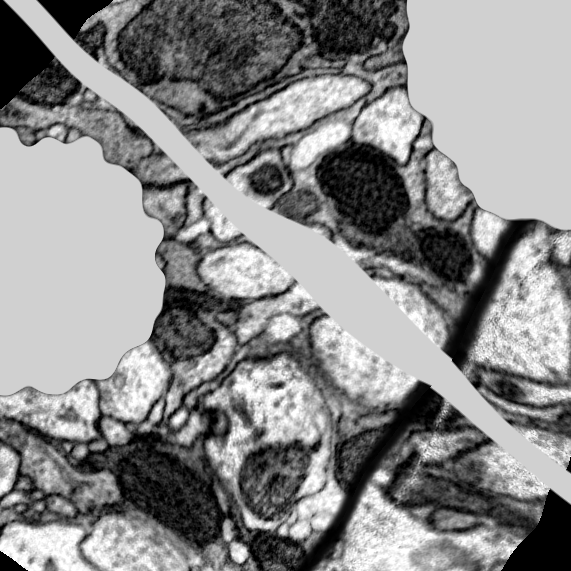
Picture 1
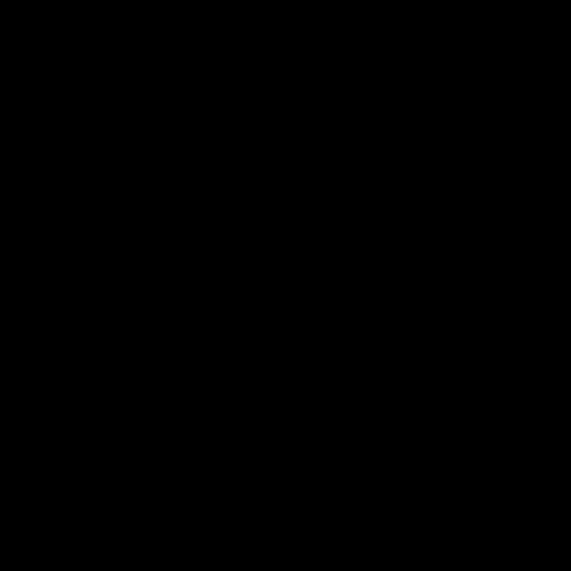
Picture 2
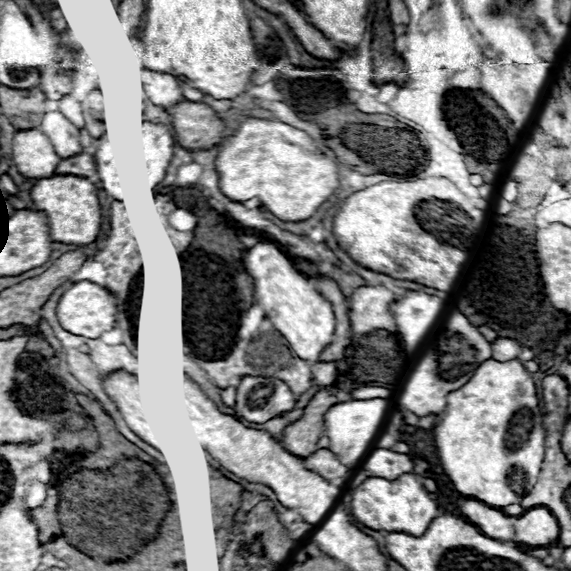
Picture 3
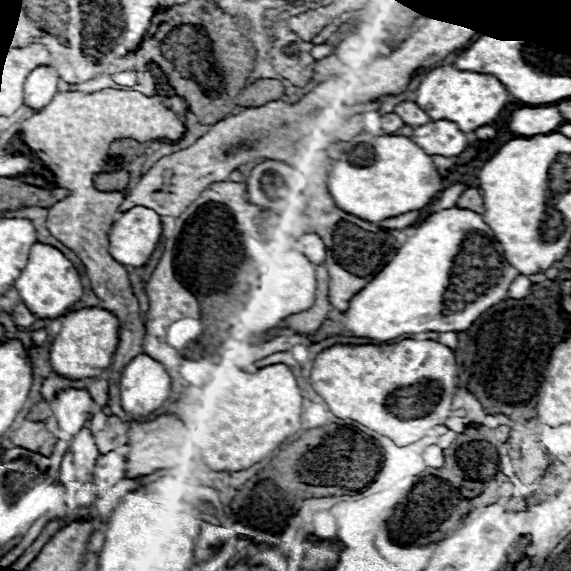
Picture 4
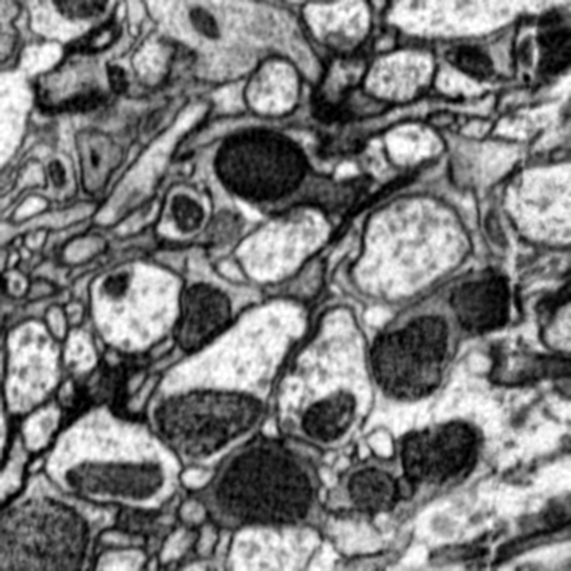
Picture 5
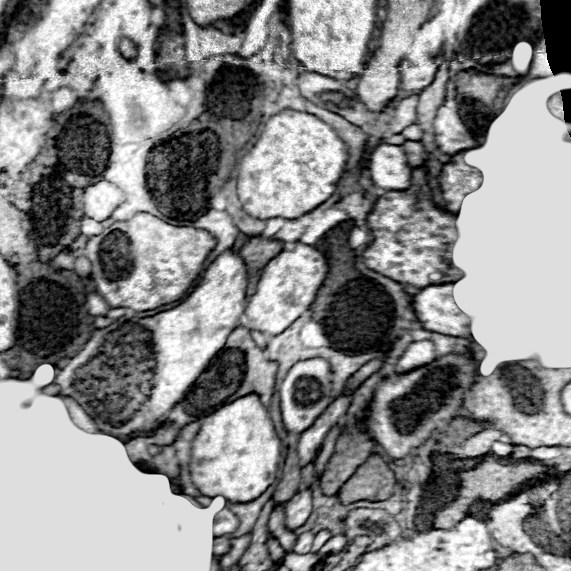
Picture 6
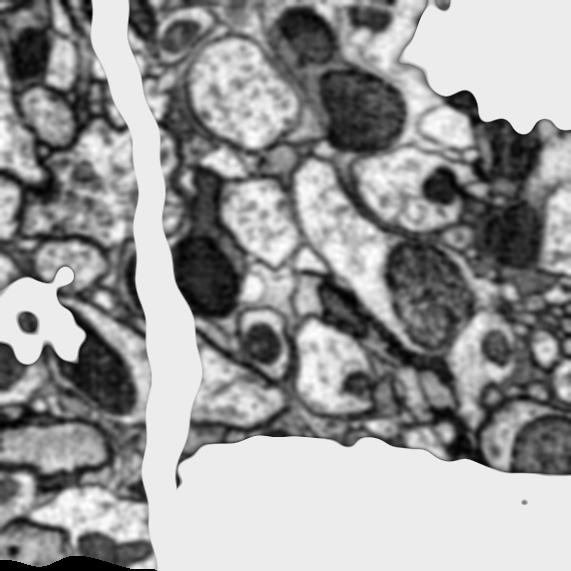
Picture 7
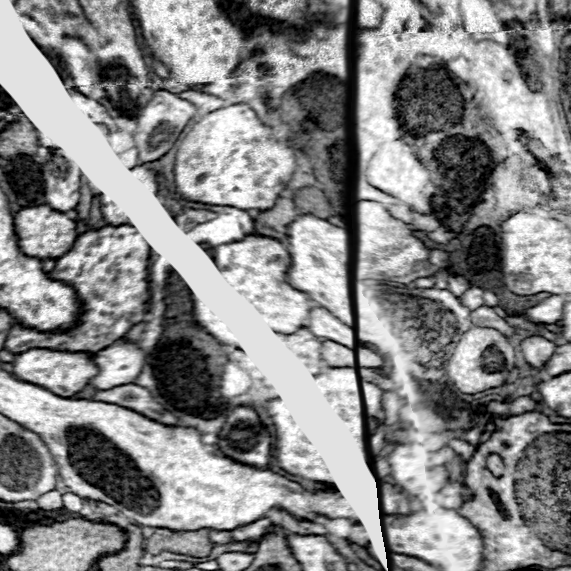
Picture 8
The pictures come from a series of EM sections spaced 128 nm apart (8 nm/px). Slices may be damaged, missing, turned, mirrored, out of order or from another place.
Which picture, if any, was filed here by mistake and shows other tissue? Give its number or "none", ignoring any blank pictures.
none

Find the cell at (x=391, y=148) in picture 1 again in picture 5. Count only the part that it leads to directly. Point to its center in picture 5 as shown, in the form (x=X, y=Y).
(x=272, y=91)

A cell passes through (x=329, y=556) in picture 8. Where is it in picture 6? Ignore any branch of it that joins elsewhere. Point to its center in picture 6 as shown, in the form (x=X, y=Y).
(x=297, y=511)

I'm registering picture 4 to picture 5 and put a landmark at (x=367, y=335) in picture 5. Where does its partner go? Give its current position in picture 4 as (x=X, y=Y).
(x=330, y=407)

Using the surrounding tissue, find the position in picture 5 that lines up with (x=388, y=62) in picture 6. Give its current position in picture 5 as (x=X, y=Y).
(x=533, y=141)

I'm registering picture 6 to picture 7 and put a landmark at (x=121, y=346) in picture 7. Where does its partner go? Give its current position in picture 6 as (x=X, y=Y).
(x=400, y=387)

